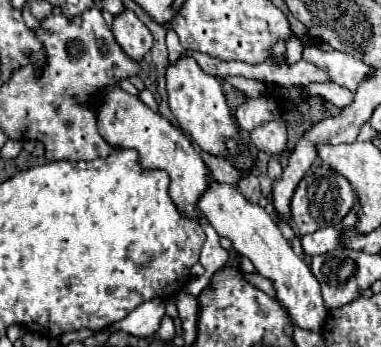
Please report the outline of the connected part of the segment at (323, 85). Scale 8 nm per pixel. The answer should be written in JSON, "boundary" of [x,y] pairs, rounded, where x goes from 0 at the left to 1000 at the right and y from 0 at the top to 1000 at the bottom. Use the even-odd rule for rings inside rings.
{"boundary":[[[822,236],[822,242],[801,248],[795,259],[806,277],[843,277],[843,282],[853,282],[853,294],[864,294],[885,311],[900,311],[927,294],[927,271],[874,236]]]}

